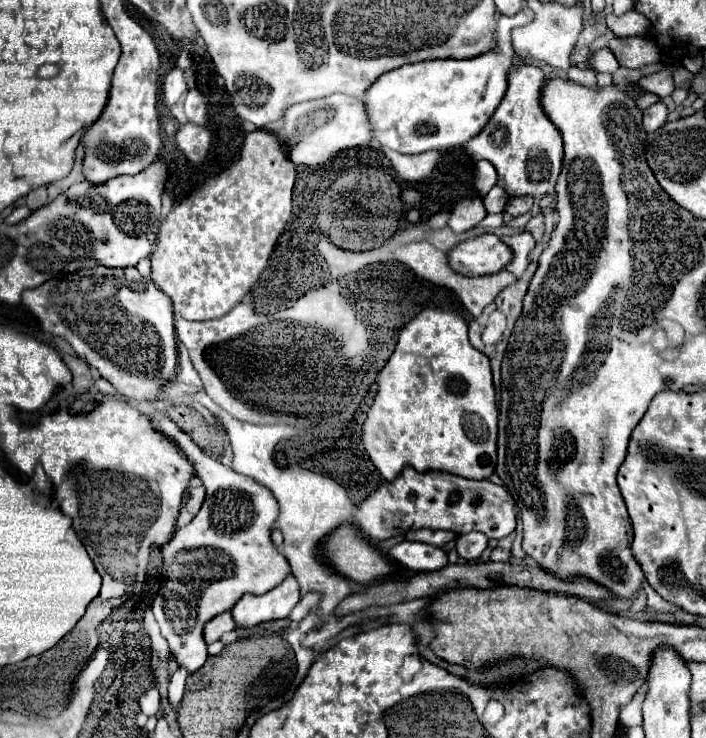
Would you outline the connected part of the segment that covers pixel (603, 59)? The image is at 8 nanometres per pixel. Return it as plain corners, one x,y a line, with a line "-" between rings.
609,48
595,50
589,58
589,64
595,72
601,72
601,74
613,74
619,68
619,64
615,64
615,56

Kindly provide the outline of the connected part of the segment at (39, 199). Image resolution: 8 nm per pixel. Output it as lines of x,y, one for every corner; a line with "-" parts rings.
45,186
35,188
33,192
29,192
29,196
27,196
27,206
29,206
31,210
37,210
37,208
41,208
41,206
45,206
45,204
47,204
47,188
45,188

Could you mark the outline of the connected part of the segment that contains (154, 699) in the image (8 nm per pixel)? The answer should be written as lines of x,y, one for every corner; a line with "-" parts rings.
149,688
147,692
143,692
141,698
139,698
139,706
141,706
143,714
159,716
159,712
161,712
161,698
159,698
157,688

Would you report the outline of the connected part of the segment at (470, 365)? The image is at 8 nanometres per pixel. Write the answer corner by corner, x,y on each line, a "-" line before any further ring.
425,308
421,310
409,324
403,326
401,334
399,334
399,342
393,352
393,356
389,358
389,362
385,364
385,368
379,372
377,378
379,384
379,392
375,396
375,402
367,414
367,420
363,424
363,446
369,454
369,458
373,460
373,464
377,466
377,470
381,472
381,476
391,482
395,480
405,464
411,464
413,468
427,472
427,470
445,470
445,472
453,472
457,476
463,478
473,478
473,480
485,480
495,472
495,462
497,462
497,406
495,406
495,388
493,388
493,378
491,378
491,366
489,360
483,352
475,350
471,346
468,337
468,324
456,312
445,312
439,308

